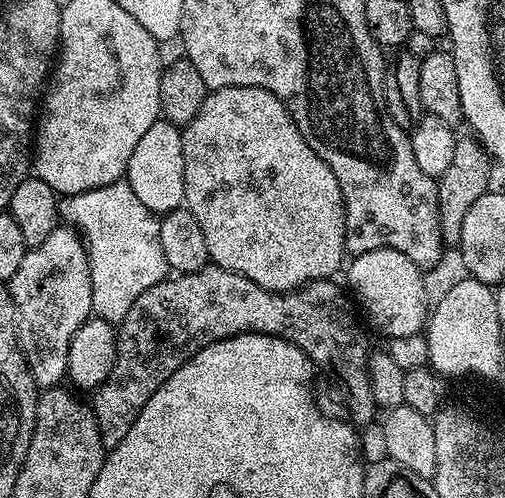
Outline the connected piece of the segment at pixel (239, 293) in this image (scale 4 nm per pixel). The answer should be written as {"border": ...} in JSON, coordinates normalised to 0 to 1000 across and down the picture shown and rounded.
{"border":[[[414,528],[398,544],[333,554],[319,568],[295,576],[295,584],[271,592],[271,608],[263,608],[242,645],[234,647],[230,717],[224,721],[222,743],[184,789],[184,819],[206,904],[218,906],[232,898],[232,890],[240,890],[240,882],[248,882],[255,857],[263,857],[263,841],[279,833],[279,817],[295,809],[303,785],[311,785],[311,777],[319,777],[319,769],[327,769],[327,761],[335,761],[335,753],[343,753],[350,737],[390,713],[390,705],[479,669],[541,673],[580,689],[580,697],[594,701],[630,747],[634,741],[671,779],[679,813],[687,819],[685,835],[711,857],[737,851],[747,837],[747,815],[739,801],[739,777],[731,777],[727,677],[695,622],[697,606],[689,590],[679,590],[663,568],[655,560],[614,564],[596,580],[543,588],[525,576],[509,576],[509,568],[501,568],[501,560],[485,560],[485,552],[469,552]]]}

